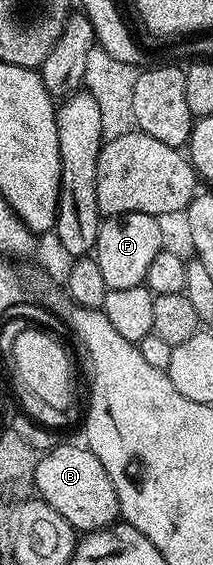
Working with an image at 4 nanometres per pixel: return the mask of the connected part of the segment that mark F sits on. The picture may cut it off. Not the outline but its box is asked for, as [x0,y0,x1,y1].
[93,214,164,290]

